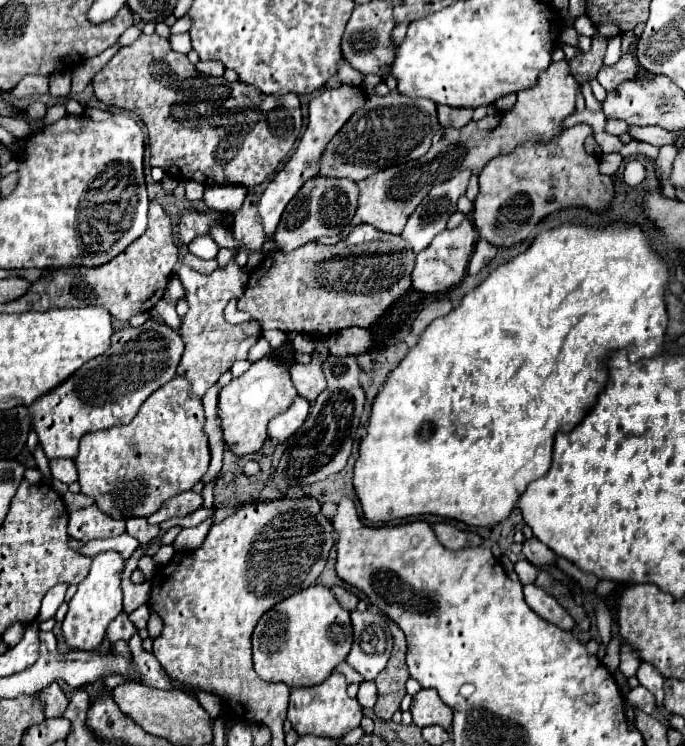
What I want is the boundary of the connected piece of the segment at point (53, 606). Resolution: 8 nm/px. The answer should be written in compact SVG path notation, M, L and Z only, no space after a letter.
M59 584L59 586L53 586L53 588L45 594L43 606L41 606L39 616L37 616L39 622L45 622L45 620L49 620L49 618L55 616L57 608L61 606L61 602L63 602L63 598L65 598L65 592L67 592L67 584Z

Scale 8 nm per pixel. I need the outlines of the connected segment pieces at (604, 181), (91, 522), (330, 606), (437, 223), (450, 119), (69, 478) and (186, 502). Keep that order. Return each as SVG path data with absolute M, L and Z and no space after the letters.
M575 124L547 144L527 142L517 146L511 154L491 160L479 174L479 186L483 188L473 202L473 222L479 236L493 246L509 246L527 238L521 224L535 224L555 210L567 206L605 208L613 196L613 180L599 172L599 158L585 152L584 142L589 134L589 124Z
M95 504L87 508L73 510L69 514L69 536L89 542L97 538L111 538L125 532L123 520L113 520L111 516L103 514Z
M315 584L275 604L261 616L253 632L253 664L257 676L265 682L283 682L293 688L315 686L347 658L351 644L349 612L339 606L327 586Z
M463 170L451 180L437 184L409 216L401 238L411 246L415 254L425 250L433 238L447 228L449 216L457 210L457 200L465 192L471 172Z
M437 106L441 126L455 126L461 128L473 118L473 108L451 108L451 106Z
M67 458L51 460L51 474L53 474L53 478L57 478L65 484L71 484L71 482L77 480L75 464L73 464L73 460L67 460Z
M185 490L181 494L177 494L177 498L169 498L153 516L149 516L147 520L151 524L161 524L169 518L175 518L175 516L187 516L191 512L195 512L199 506L203 506L203 496L201 494L195 494L193 490Z

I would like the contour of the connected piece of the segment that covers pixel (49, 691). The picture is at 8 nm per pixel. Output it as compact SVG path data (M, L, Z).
M57 682L47 686L40 694L39 699L45 708L45 718L61 718L67 708L67 696L59 688Z

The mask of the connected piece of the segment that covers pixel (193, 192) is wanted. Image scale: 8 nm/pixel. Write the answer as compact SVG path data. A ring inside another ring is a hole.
M183 180L181 184L185 186L185 196L187 196L187 200L199 200L199 198L203 198L203 190L205 190L203 184L193 182L193 180Z

